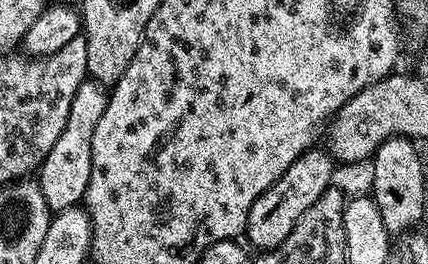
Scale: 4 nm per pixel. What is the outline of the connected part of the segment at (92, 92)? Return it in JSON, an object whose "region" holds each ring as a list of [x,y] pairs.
{"region":[[[86,80],[79,84],[75,100],[71,100],[71,112],[67,112],[67,124],[59,140],[55,140],[51,152],[41,161],[36,182],[40,184],[43,200],[47,200],[50,211],[56,212],[78,205],[87,192],[91,180],[91,140],[95,137],[95,127],[109,103],[106,87],[100,82]]]}

